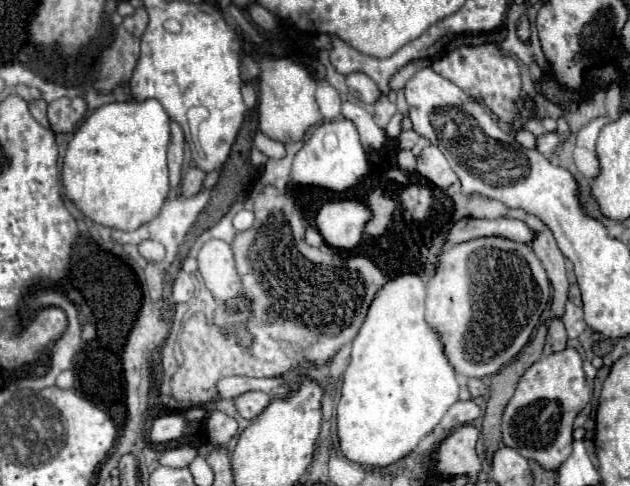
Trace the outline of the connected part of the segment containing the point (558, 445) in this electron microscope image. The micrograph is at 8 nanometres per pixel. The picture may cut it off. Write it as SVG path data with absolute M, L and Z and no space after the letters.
M567 346L535 362L519 380L513 398L503 412L503 442L527 460L535 460L547 470L557 470L571 454L571 424L591 398L585 380L581 354Z

